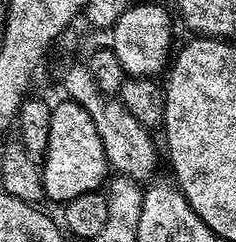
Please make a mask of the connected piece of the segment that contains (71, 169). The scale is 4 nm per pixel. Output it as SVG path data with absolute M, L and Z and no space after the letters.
M62 99L51 108L50 114L52 127L48 127L48 147L40 165L45 196L50 201L65 203L76 199L76 195L101 190L108 177L108 162L104 143L100 143L96 123L92 123L88 111L72 100Z

